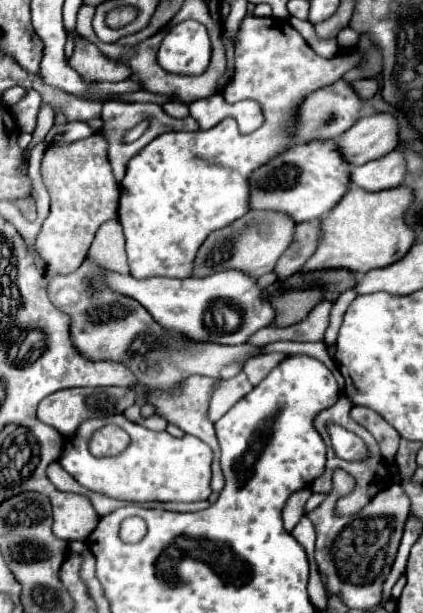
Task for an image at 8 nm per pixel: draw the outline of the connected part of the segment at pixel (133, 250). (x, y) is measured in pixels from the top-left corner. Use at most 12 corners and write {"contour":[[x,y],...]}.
{"contour":[[246,16],[226,102],[240,134],[168,132],[128,162],[132,276],[188,278],[294,144],[296,106],[360,62],[324,60],[286,20]]}

